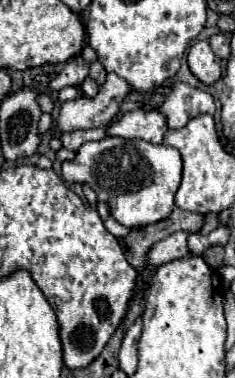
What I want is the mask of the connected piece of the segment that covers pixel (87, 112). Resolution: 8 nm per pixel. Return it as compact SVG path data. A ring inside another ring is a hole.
M108 73L104 87L98 91L94 99L80 97L76 101L66 101L62 105L58 115L58 133L108 125L118 113L128 93L128 83L120 81L120 77L116 77L114 73Z

